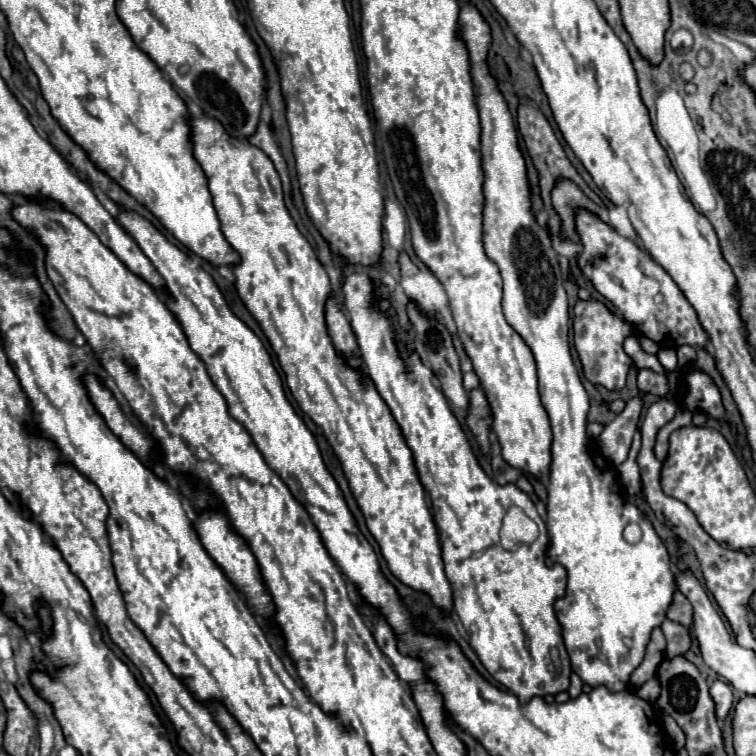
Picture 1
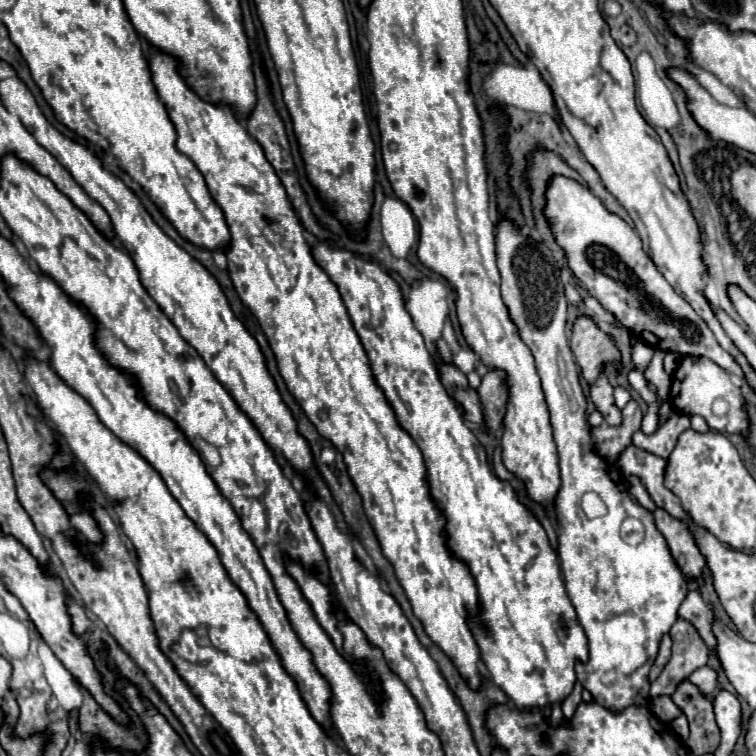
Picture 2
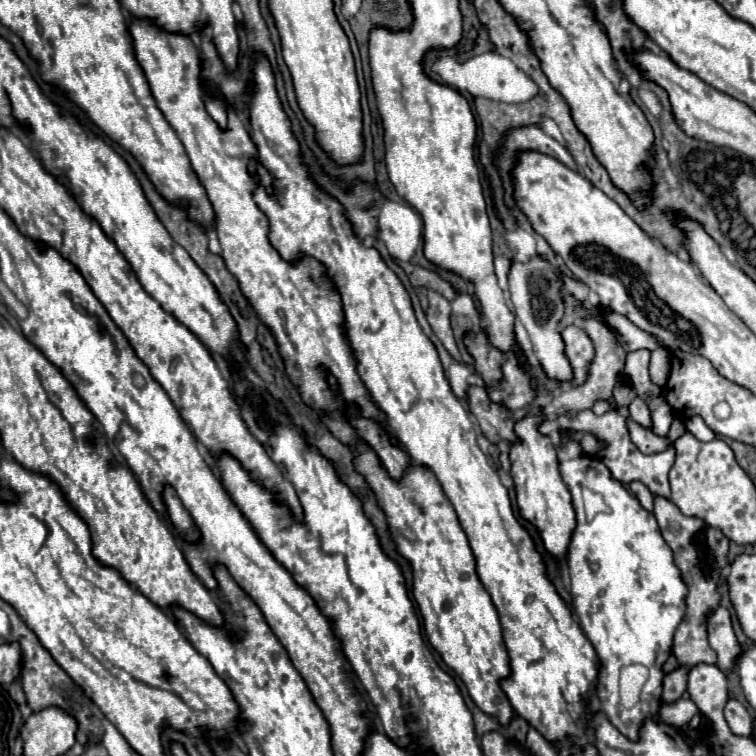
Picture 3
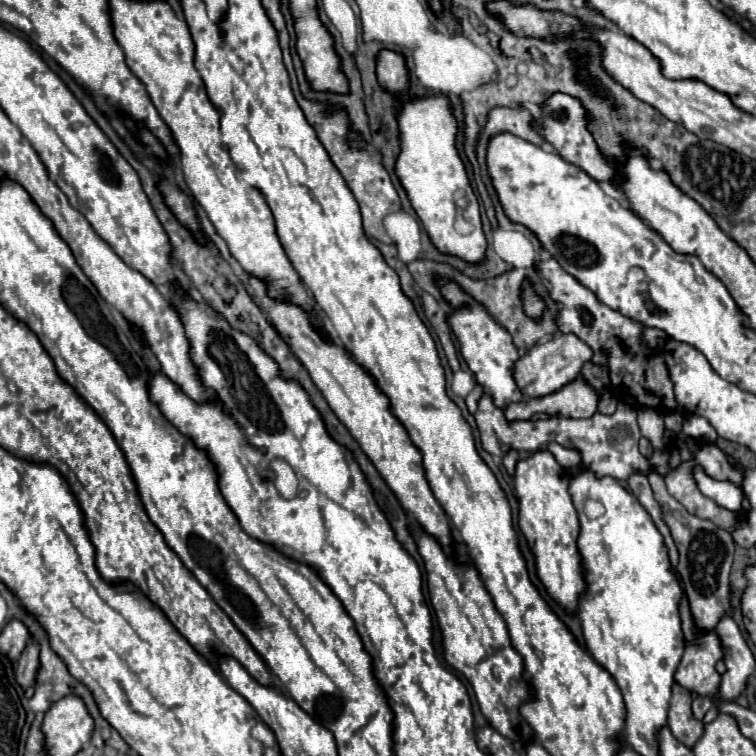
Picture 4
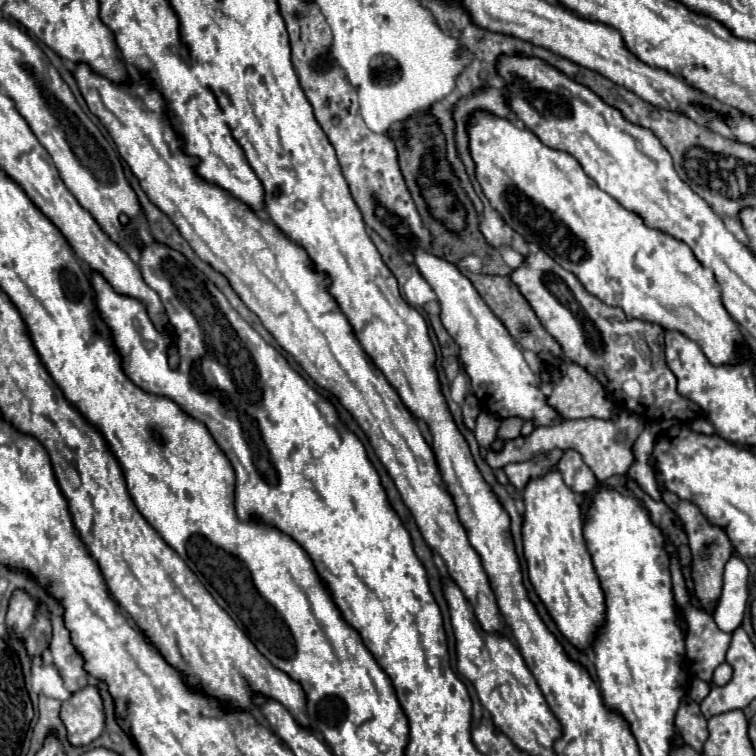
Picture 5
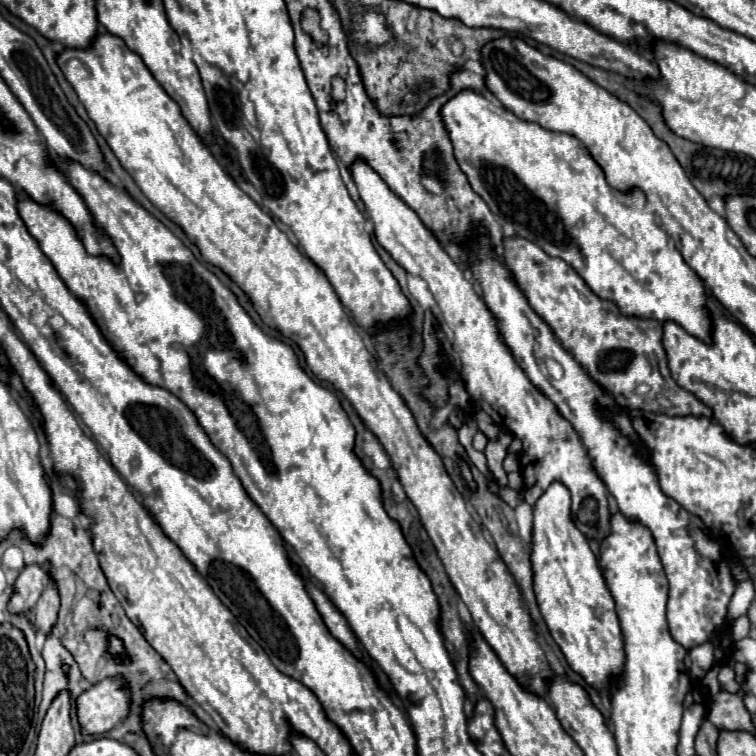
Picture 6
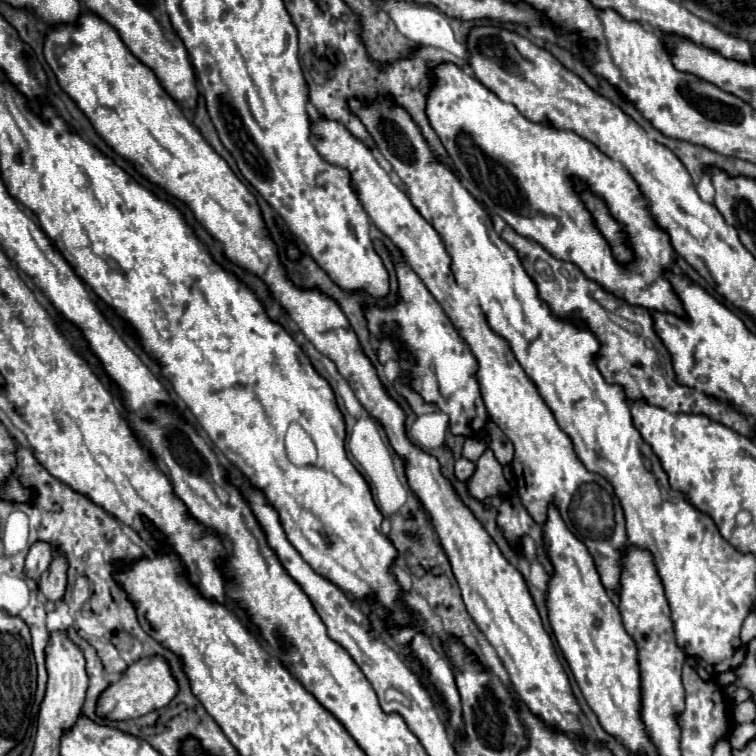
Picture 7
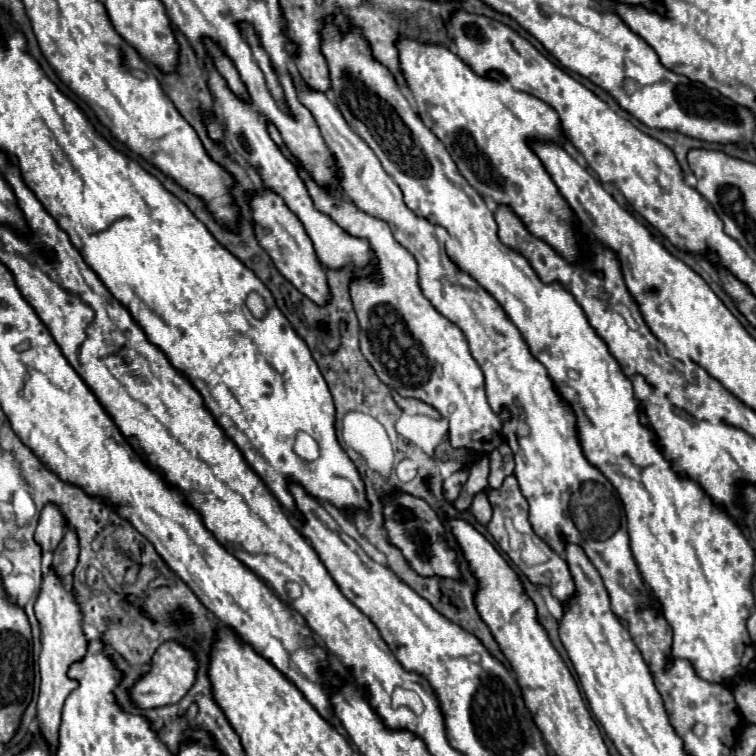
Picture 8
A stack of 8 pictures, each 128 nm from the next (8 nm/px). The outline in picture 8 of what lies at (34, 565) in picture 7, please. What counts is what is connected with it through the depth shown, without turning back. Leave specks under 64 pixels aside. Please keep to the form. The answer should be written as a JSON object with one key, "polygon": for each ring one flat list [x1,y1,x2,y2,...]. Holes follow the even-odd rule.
{"polygon":[[48,504,48,506,40,512,38,528,36,528,36,532,34,532,36,544,42,548,42,552,52,552,52,550,56,550,56,546,60,544,64,532,66,532,66,522,64,522,58,506]]}

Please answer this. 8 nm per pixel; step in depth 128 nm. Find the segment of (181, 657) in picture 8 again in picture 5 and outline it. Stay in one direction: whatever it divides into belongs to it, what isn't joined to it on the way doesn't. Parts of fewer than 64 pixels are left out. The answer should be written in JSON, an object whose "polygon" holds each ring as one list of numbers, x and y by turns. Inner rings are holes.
{"polygon":[[86,686,62,702,60,720,70,746,86,746,104,730,104,710,98,688]]}

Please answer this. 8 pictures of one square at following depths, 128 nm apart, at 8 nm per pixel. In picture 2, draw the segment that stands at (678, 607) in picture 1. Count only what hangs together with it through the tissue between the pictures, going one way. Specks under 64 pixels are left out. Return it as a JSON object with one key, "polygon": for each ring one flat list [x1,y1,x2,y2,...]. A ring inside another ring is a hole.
{"polygon":[[692,590,686,594,684,602,680,604,678,618,688,620,698,630,700,638,708,644,708,648,714,650,716,638,712,636,712,622,716,618,716,612,714,612,712,604,708,604,698,590]]}

